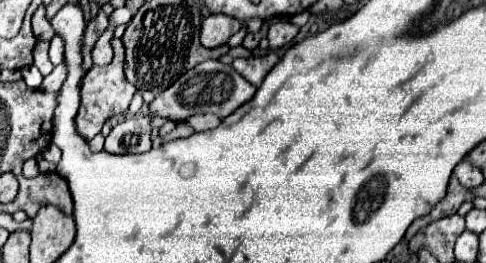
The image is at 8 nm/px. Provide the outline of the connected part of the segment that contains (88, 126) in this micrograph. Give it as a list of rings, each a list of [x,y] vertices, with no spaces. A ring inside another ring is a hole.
[[[111,39],[111,45],[115,49],[115,57],[109,65],[105,67],[91,67],[87,71],[87,75],[83,77],[83,87],[81,87],[81,105],[79,105],[79,111],[77,111],[77,117],[75,117],[75,127],[79,129],[79,135],[83,139],[93,139],[103,123],[115,115],[123,115],[127,109],[129,109],[129,103],[131,103],[131,97],[133,93],[137,91],[127,79],[125,79],[125,73],[123,73],[123,65],[125,65],[125,49],[123,49],[123,43],[121,39]]]

